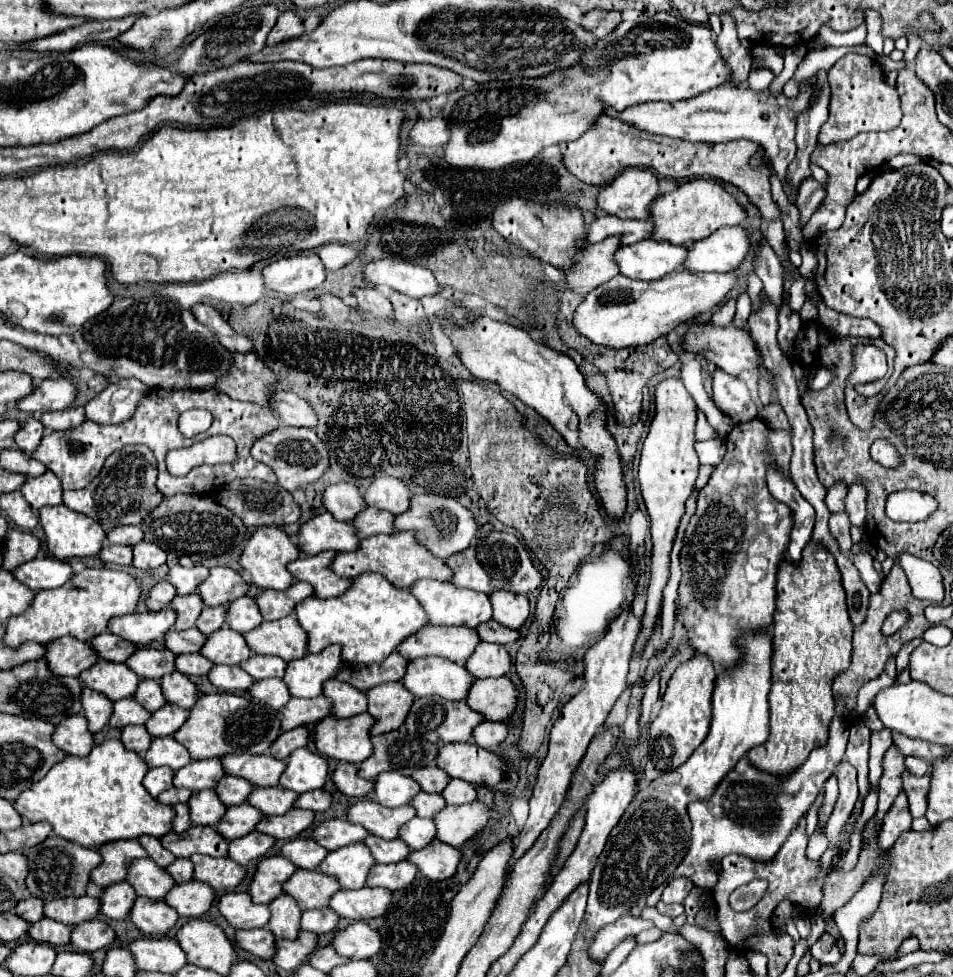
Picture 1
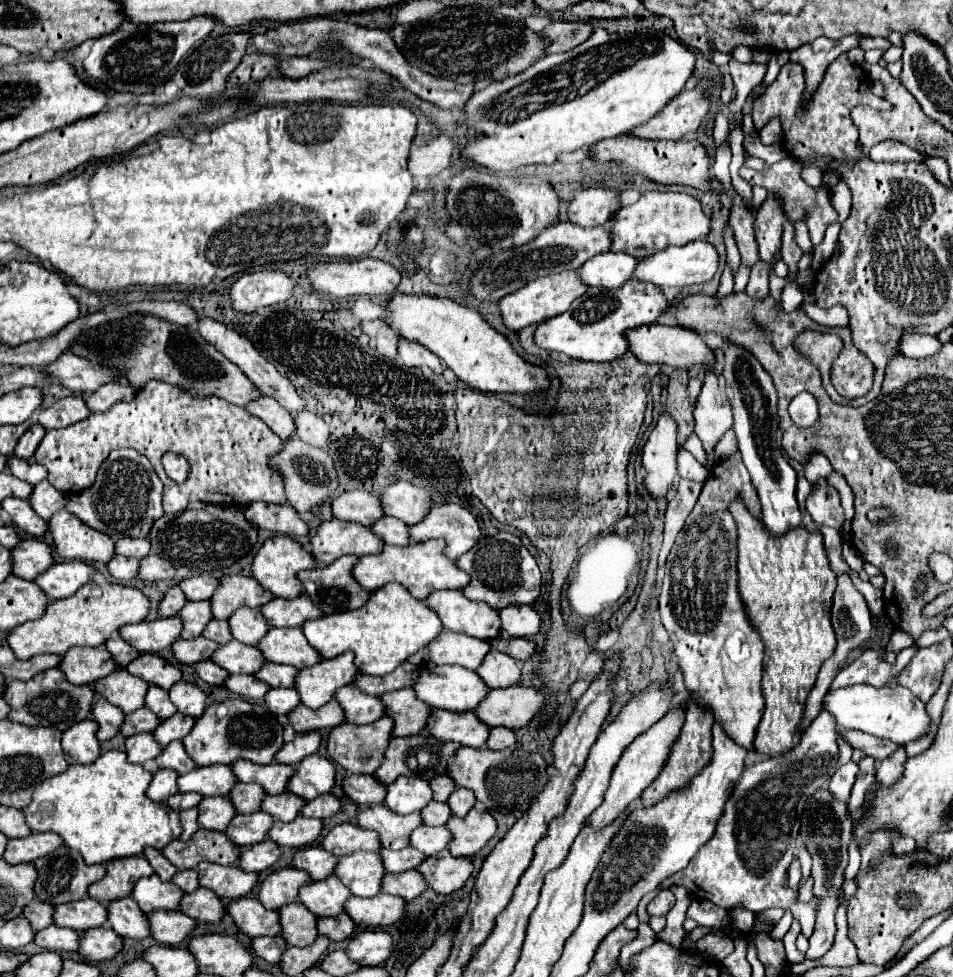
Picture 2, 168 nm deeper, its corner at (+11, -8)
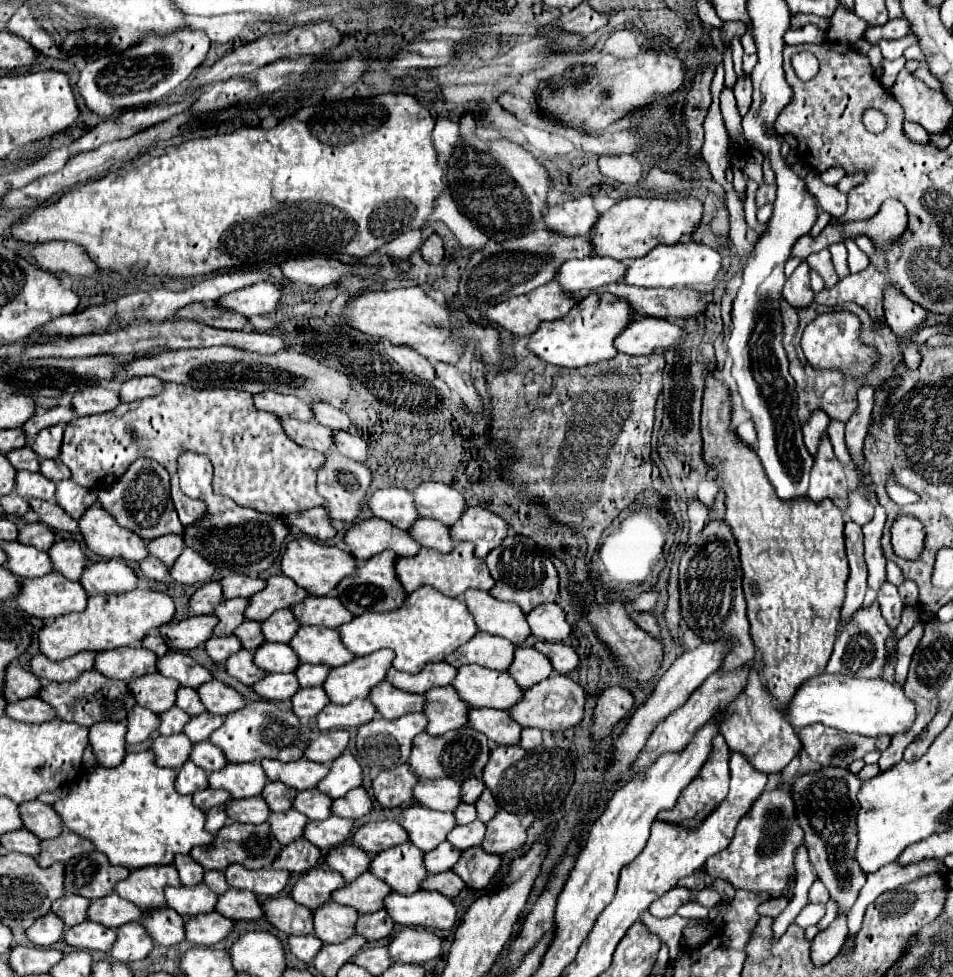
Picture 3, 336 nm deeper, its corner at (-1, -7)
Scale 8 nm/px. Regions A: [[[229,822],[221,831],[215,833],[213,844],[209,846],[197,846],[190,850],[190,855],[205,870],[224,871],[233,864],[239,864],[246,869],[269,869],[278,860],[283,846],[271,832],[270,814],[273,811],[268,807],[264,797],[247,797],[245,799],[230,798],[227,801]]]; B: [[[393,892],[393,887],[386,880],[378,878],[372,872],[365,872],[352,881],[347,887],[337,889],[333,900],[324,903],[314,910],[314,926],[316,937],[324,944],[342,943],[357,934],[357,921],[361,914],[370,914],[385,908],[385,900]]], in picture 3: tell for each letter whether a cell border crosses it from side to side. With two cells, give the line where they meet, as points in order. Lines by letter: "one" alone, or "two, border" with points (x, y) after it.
A: two, border (229, 820), (251, 822), (253, 824), (266, 822)
B: two, border (332, 901), (351, 906), (360, 914)

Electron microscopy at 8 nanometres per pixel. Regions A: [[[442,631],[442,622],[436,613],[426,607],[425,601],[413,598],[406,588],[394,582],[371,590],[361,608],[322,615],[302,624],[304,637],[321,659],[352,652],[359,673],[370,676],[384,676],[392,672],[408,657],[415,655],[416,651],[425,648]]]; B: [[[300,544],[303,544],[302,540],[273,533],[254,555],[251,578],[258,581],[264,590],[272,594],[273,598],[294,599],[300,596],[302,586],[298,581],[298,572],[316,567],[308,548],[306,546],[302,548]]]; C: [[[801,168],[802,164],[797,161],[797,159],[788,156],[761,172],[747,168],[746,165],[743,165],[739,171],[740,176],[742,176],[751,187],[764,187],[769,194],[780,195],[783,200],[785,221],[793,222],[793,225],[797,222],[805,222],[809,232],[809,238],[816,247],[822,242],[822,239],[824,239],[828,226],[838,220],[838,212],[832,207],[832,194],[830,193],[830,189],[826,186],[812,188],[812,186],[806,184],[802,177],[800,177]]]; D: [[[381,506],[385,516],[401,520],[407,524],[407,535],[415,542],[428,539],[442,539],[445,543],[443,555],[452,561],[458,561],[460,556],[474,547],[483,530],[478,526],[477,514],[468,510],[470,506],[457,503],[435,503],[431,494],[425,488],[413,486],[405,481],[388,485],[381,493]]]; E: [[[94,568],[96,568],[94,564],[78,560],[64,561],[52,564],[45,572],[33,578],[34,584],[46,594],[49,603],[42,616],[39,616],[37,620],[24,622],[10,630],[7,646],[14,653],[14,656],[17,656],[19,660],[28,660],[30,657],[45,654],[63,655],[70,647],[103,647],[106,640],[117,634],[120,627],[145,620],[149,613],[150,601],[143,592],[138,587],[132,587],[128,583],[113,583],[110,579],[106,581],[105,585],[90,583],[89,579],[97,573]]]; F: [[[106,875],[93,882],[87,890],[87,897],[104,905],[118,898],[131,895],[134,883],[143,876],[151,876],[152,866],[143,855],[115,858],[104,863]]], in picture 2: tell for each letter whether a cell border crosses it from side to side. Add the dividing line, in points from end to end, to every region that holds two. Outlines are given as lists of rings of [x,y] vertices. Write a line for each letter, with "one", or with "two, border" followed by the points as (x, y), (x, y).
A: one
B: one
C: one
D: two, border (435, 503), (419, 520), (407, 525)
E: two, border (89, 582), (84, 583), (68, 597), (49, 601)
F: one

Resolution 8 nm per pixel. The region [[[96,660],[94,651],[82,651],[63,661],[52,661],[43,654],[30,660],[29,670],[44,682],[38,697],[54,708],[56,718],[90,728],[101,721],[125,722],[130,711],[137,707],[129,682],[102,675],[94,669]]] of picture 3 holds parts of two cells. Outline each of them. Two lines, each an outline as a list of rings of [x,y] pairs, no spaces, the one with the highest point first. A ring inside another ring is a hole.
[[[82,651],[63,661],[52,661],[43,654],[38,654],[29,662],[29,670],[42,682],[63,683],[78,679],[86,671],[94,669],[97,652]]]
[[[97,669],[86,671],[76,680],[44,683],[38,697],[54,708],[56,718],[86,728],[93,727],[101,721],[125,722],[130,711],[137,707],[137,700],[130,691],[129,682],[105,677]]]

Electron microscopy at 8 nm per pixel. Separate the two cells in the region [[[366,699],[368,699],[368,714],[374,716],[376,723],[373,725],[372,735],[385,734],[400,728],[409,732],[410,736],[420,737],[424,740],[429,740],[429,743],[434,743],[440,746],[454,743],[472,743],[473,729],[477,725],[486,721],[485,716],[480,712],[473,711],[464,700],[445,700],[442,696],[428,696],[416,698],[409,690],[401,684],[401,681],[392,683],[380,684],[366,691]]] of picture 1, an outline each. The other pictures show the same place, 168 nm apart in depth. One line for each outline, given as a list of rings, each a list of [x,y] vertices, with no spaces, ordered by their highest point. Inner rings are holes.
[[[395,681],[370,688],[369,691],[366,691],[366,699],[368,699],[368,714],[374,716],[376,720],[373,725],[372,735],[379,735],[398,730],[404,726],[406,715],[409,715],[416,696],[409,693],[409,690],[401,684],[401,681]]]
[[[428,696],[416,698],[406,715],[406,722],[402,729],[409,732],[410,736],[429,740],[440,746],[454,743],[472,743],[473,729],[486,721],[480,712],[473,711],[464,700],[445,700],[442,696]]]

